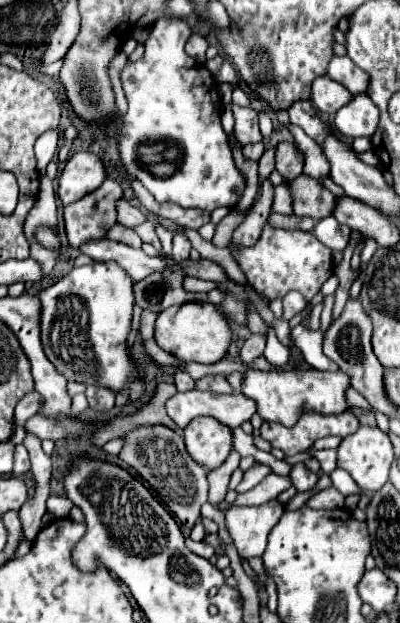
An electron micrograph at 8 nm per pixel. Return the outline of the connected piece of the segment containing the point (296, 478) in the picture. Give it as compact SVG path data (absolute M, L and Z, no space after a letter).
M294 464L292 472L290 472L290 478L292 478L292 484L298 488L298 492L312 490L318 482L318 476L314 472L308 472L304 468L304 464Z

